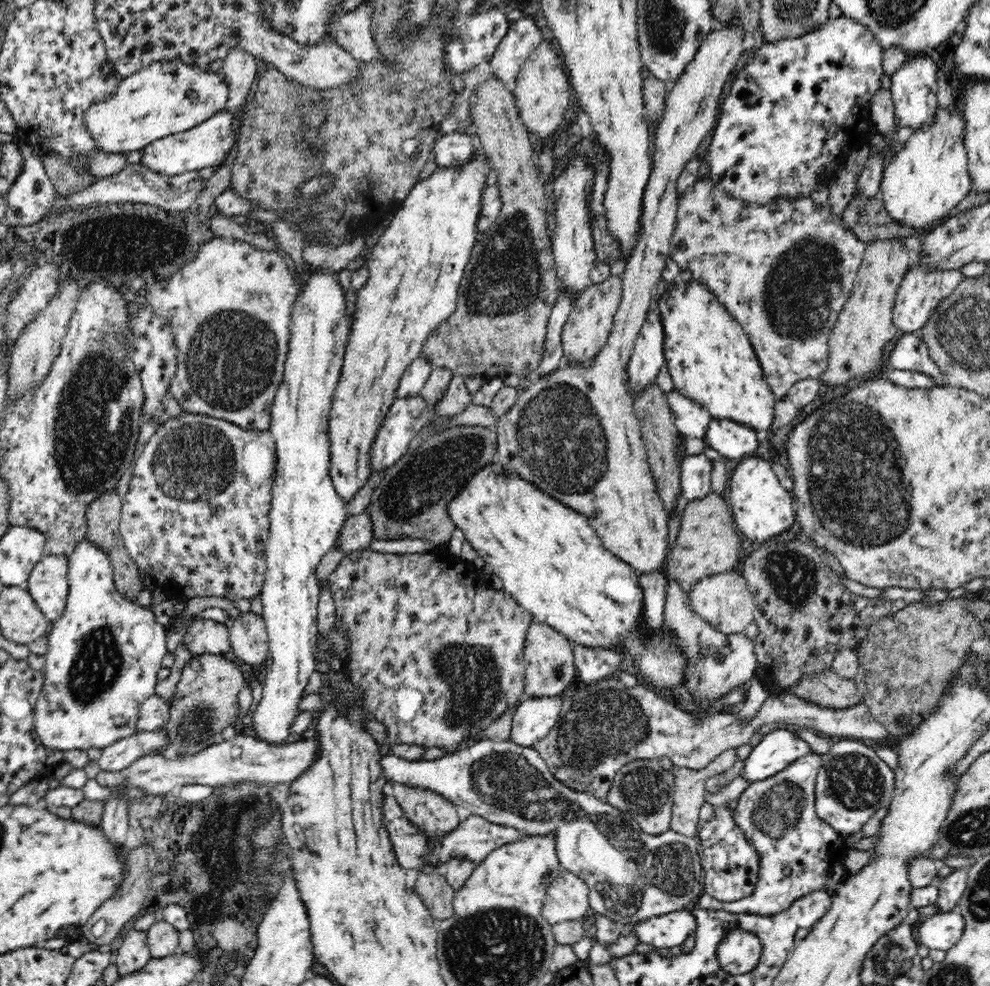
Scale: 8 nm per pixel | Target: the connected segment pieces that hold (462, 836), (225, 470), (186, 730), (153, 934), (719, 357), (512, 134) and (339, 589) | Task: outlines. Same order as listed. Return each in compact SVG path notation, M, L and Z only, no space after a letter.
M390 790L386 792L383 800L383 823L388 829L400 866L418 872L426 870L442 871L444 865L452 859L468 860L476 866L484 861L495 848L525 838L525 834L515 828L504 824L491 823L478 815L466 816L452 832L446 832L446 836L442 836L442 838L429 838L406 818L400 803L394 798Z
M185 409L178 416L165 418L155 433L142 445L141 452L133 464L132 480L130 480L128 492L122 498L118 531L120 531L122 543L131 560L134 560L134 563L148 573L150 580L162 590L168 599L172 599L174 602L185 602L196 597L218 597L234 602L240 598L250 599L262 590L266 572L265 546L269 538L268 514L276 472L274 450L274 439L270 435L270 431L251 431L240 428L228 420L186 412Z
M210 653L190 656L175 688L178 700L170 707L169 719L164 728L171 740L170 753L194 755L221 741L222 728L232 726L232 718L238 714L238 692L246 680L245 668L230 656Z
M157 915L154 924L146 931L146 944L152 957L174 955L179 948L179 931Z
M696 281L663 285L658 292L658 310L664 329L663 351L673 388L682 396L702 405L713 419L730 419L748 428L770 430L777 398L766 382L757 354L739 322L718 302L710 289Z
M491 77L486 82L478 83L476 87L475 97L471 102L471 118L477 128L477 135L481 143L481 153L486 156L490 168L494 169L498 173L497 187L500 191L500 214L498 218L494 220L494 224L491 230L478 233L477 242L470 252L470 258L468 264L466 264L464 279L462 280L459 288L459 295L457 300L457 306L448 316L448 318L430 333L428 339L423 344L421 350L421 356L425 356L431 360L434 367L448 368L454 375L461 375L462 377L475 377L480 376L485 379L500 378L503 379L506 375L518 375L522 377L524 375L532 375L536 373L542 357L545 355L545 340L547 335L547 324L549 323L549 316L551 315L552 306L556 302L556 298L561 290L561 283L557 276L557 270L555 267L555 258L553 255L553 246L551 236L548 236L548 221L546 220L546 188L544 188L544 182L542 178L538 178L538 169L534 165L533 144L530 142L530 134L527 132L527 128L524 126L522 120L520 120L519 110L516 106L515 96L510 92L507 87L496 79Z
M359 549L358 551L353 551L348 553L344 559L342 559L339 565L334 569L334 571L329 575L328 580L326 582L328 584L328 588L330 590L330 594L332 594L332 598L334 599L335 604L335 612L338 615L338 627L339 630L343 630L350 639L349 642L349 678L351 678L351 682L355 684L357 690L363 690L363 702L365 702L365 708L367 708L371 714L373 714L376 720L383 722L385 724L385 729L387 731L387 743L388 744L417 744L418 746L425 746L425 748L434 748L437 746L438 748L445 748L447 753L452 753L458 749L460 749L460 742L462 742L462 738L470 738L471 742L478 732L484 730L484 728L488 728L496 718L508 708L508 706L512 706L512 704L516 704L518 702L518 698L524 699L524 676L525 676L525 668L527 662L525 661L525 638L526 631L528 627L534 622L533 617L522 608L509 593L506 593L504 589L496 590L493 589L486 580L484 580L483 576L480 576L479 571L474 567L471 561L466 561L461 558L461 556L455 556L447 551L442 551L441 553L380 553L375 552L370 549Z

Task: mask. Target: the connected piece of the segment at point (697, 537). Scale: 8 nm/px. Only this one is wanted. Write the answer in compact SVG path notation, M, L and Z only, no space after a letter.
M709 493L700 500L689 501L685 505L684 518L679 528L674 552L672 552L672 568L670 574L678 581L680 588L688 593L699 580L714 574L726 572L738 560L737 527L733 512L728 510L728 504L722 496Z

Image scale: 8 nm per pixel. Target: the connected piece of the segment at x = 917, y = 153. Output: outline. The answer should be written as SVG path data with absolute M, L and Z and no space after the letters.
M954 98L952 106L938 106L930 124L914 128L904 146L893 152L892 160L883 170L880 191L891 218L909 226L923 228L942 220L966 194L971 186L968 155L964 145L966 108Z

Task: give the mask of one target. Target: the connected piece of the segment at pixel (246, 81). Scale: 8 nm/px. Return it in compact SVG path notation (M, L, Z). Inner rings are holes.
M236 48L226 56L221 71L226 77L229 88L229 99L225 110L234 113L246 108L248 104L246 98L254 84L254 78L260 74L256 60L254 56Z

